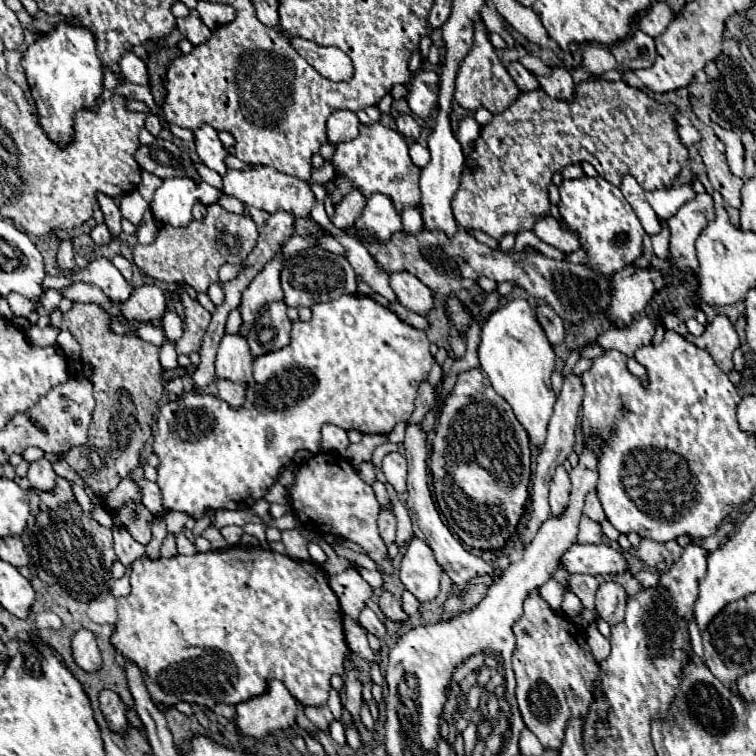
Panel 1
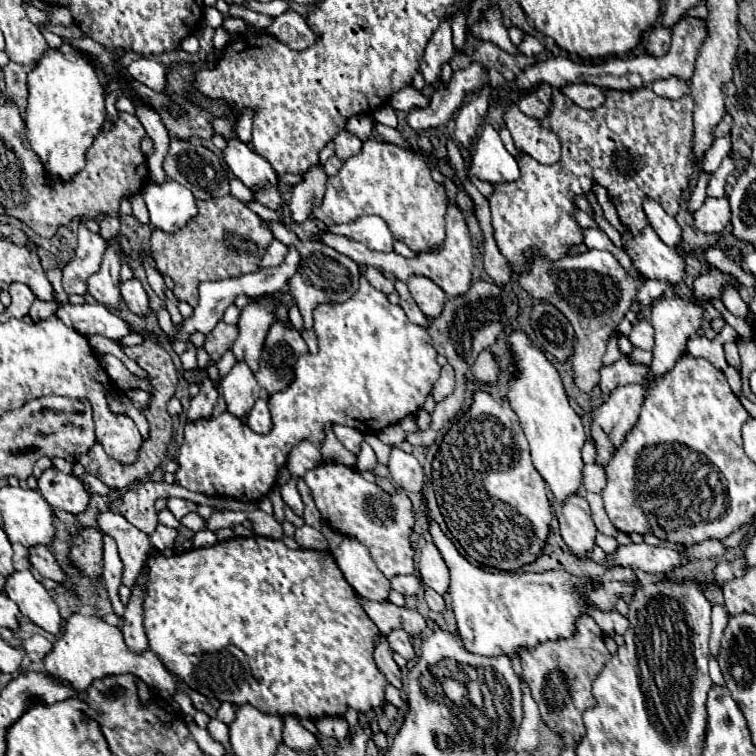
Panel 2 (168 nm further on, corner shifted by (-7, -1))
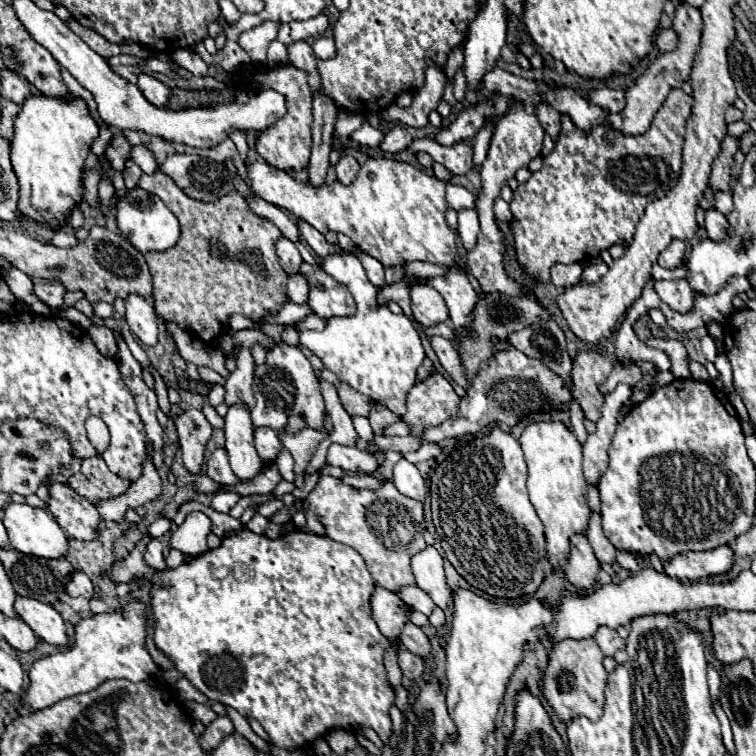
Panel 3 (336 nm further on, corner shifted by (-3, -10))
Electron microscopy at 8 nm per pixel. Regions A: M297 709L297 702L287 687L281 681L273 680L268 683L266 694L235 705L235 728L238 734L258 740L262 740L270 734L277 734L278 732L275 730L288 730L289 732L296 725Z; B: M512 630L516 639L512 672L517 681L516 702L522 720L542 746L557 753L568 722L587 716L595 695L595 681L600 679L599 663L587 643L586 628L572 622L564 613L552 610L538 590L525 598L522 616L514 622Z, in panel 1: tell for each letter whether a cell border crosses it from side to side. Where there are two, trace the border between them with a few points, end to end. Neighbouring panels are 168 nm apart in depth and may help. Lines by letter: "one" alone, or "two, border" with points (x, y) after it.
A: one
B: one

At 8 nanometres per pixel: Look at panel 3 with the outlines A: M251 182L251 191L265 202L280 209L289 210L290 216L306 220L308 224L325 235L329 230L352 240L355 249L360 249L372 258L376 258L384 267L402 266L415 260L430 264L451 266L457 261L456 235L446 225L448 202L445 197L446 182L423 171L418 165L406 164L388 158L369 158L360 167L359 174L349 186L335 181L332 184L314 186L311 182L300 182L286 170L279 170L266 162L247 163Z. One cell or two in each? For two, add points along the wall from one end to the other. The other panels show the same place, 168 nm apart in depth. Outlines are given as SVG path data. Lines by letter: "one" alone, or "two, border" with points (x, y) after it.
A: one

